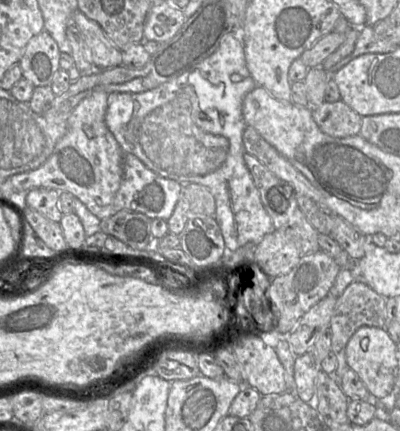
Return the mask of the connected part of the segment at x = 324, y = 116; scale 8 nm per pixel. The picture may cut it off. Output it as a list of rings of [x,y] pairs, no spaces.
[[[342,100],[311,108],[315,123],[320,130],[335,138],[355,136],[360,133],[362,117]]]

